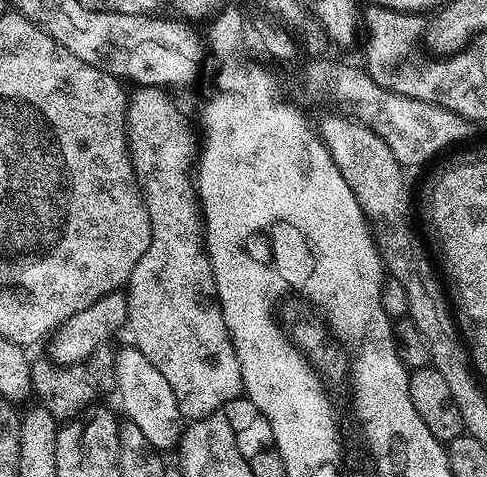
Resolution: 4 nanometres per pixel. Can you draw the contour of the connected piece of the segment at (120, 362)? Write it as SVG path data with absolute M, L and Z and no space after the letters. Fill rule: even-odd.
M137 348L117 351L116 378L118 380L117 397L122 397L121 413L130 417L129 425L133 429L144 432L148 444L152 444L159 452L167 452L182 441L184 419L176 396L172 392L172 384L152 368L152 364Z

